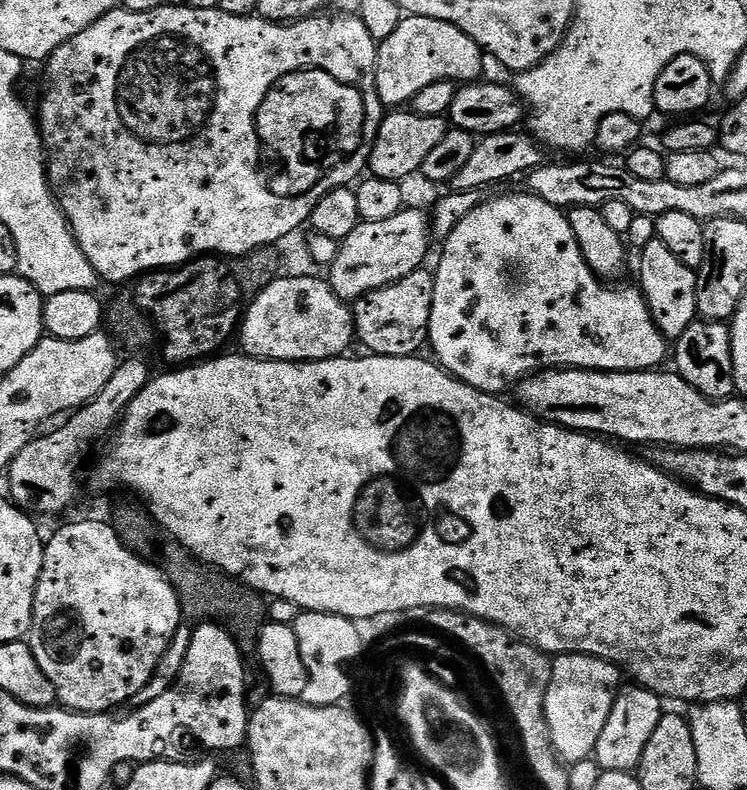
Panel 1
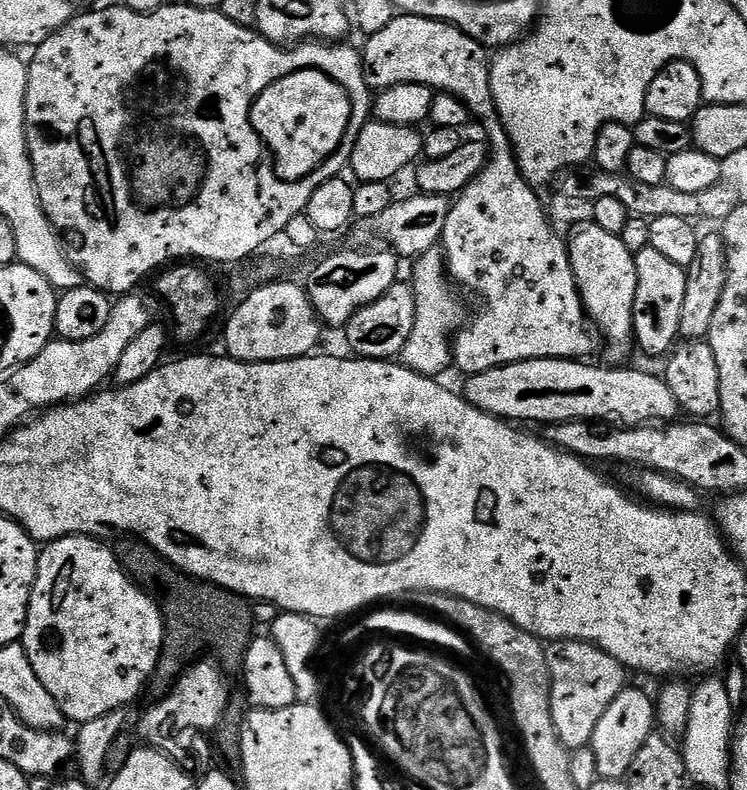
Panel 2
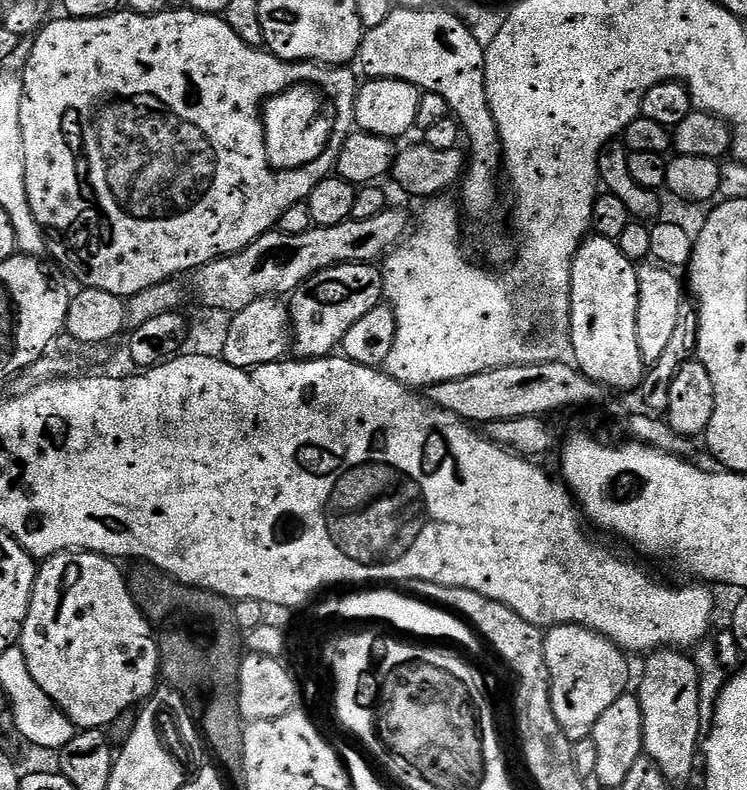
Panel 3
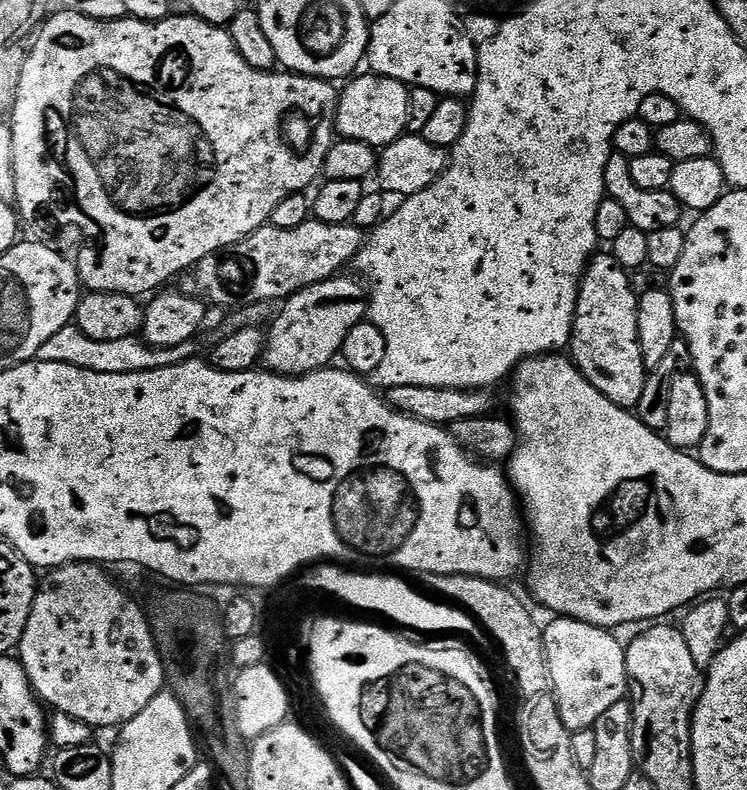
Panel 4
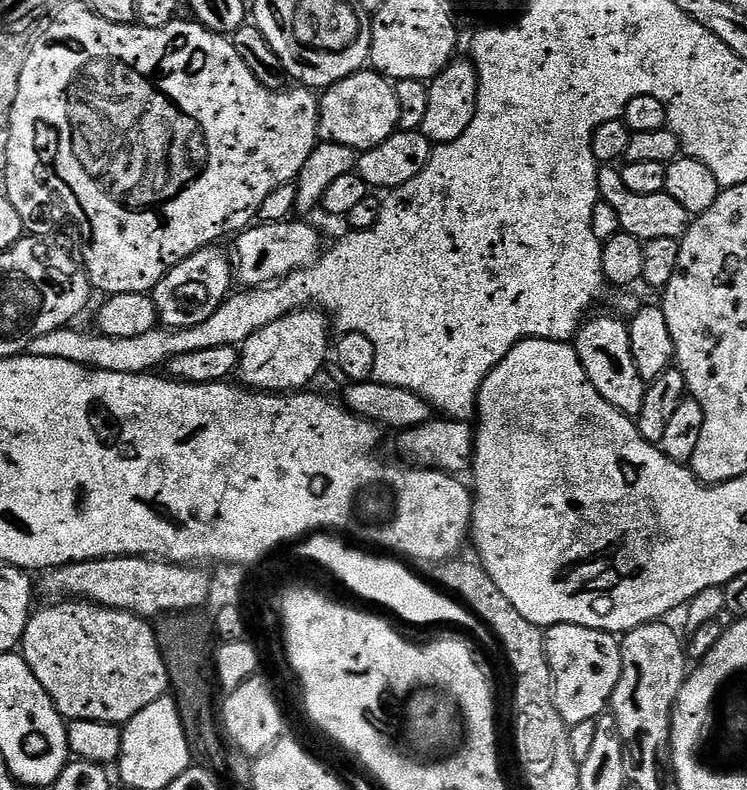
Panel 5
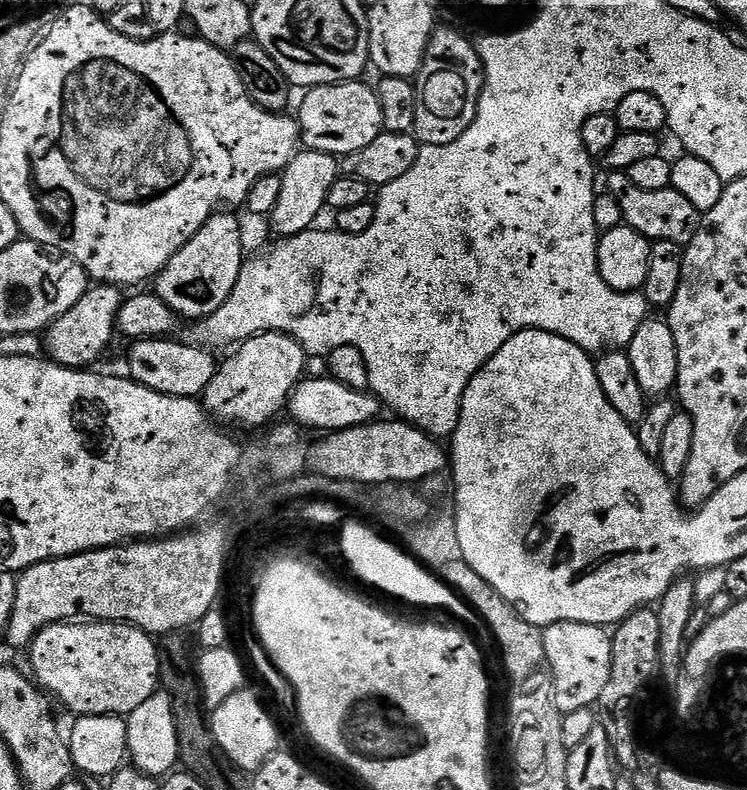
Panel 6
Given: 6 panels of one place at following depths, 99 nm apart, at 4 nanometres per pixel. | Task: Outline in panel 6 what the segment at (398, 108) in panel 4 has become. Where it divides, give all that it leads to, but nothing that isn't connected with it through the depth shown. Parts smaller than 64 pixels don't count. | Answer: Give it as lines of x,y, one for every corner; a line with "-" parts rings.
360,80
323,84
320,88
307,89
303,96
298,123
305,149
325,152
337,158
349,156
354,150
362,150
362,146
370,146
370,142
384,131
382,108
378,106
375,87
367,88

